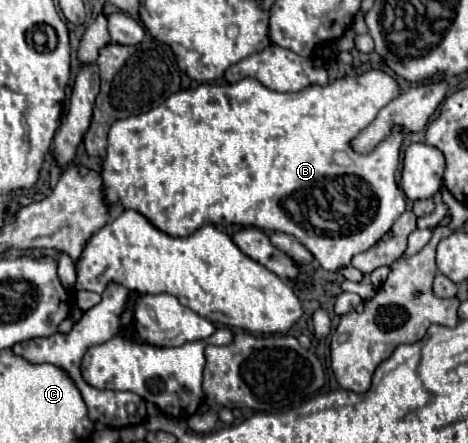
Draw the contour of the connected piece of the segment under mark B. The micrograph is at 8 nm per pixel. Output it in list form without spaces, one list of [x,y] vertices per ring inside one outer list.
[[[370,69],[366,73],[360,73],[356,77],[340,77],[334,79],[332,83],[326,85],[308,85],[302,91],[296,93],[278,93],[278,91],[270,91],[268,87],[264,87],[258,79],[242,79],[238,83],[206,83],[200,85],[196,89],[188,89],[188,91],[178,91],[174,95],[170,95],[162,105],[154,107],[148,113],[142,113],[138,117],[128,117],[128,119],[120,119],[118,123],[114,123],[110,127],[108,133],[108,155],[104,159],[104,167],[102,167],[102,179],[106,185],[106,203],[112,207],[112,213],[122,209],[136,209],[140,211],[152,225],[156,225],[160,231],[172,235],[172,237],[186,237],[192,235],[198,227],[202,227],[208,219],[214,225],[242,225],[242,227],[258,227],[264,231],[282,231],[288,233],[292,237],[296,237],[314,257],[316,261],[328,269],[328,271],[336,271],[342,273],[348,281],[362,281],[362,273],[354,267],[350,267],[350,259],[358,253],[368,251],[372,245],[376,245],[382,235],[386,231],[392,229],[394,221],[404,213],[406,209],[406,199],[404,193],[400,191],[398,183],[396,183],[396,171],[400,165],[400,147],[402,147],[402,127],[394,127],[392,133],[380,141],[376,145],[374,151],[362,155],[356,153],[350,145],[350,141],[354,137],[358,137],[358,133],[362,129],[366,129],[374,117],[378,115],[378,111],[382,107],[386,107],[392,99],[396,99],[400,95],[400,85],[396,83],[396,79],[384,71],[378,69]]]

